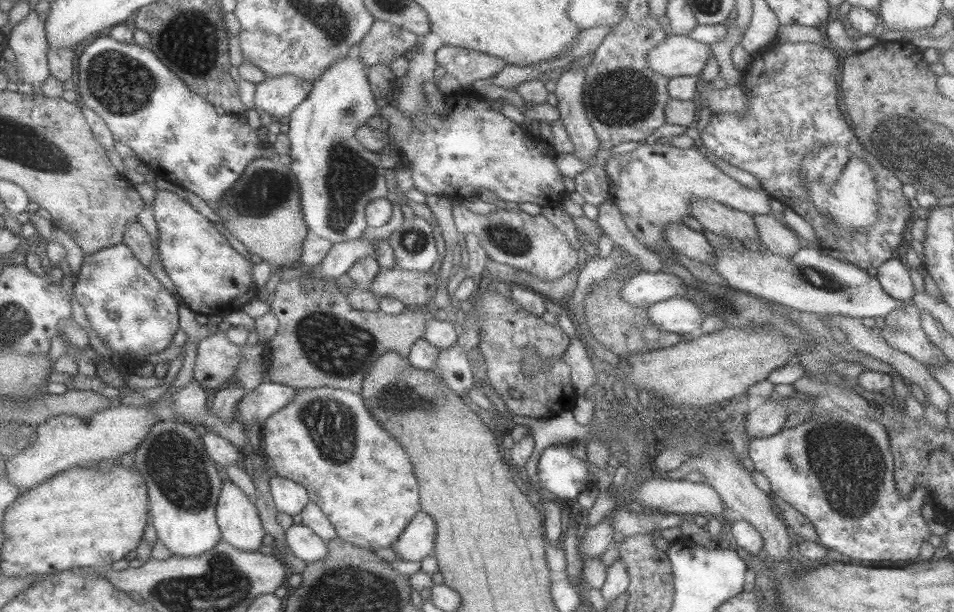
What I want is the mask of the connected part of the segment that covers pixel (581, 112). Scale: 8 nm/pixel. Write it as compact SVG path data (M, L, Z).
M582 69L564 73L557 80L555 92L556 97L558 97L557 108L561 119L565 124L566 130L568 131L569 145L575 150L572 154L574 154L578 160L584 160L584 162L586 162L586 160L595 159L599 152L599 140L597 134L586 116L586 108L583 98L585 78L586 74Z

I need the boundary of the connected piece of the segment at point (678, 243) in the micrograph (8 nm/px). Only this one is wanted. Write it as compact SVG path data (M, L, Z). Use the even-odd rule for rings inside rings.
M670 223L665 226L663 237L671 249L711 266L716 248L708 243L702 231L696 231L684 223Z

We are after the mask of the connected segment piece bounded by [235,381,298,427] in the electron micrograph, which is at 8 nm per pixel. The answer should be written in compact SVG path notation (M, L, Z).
M264 381L249 392L237 406L235 420L250 427L255 422L265 422L288 406L296 398L298 388L274 381Z

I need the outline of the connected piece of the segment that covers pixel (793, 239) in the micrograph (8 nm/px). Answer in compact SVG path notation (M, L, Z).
M751 214L761 242L780 256L793 257L806 243L783 222L772 215Z

